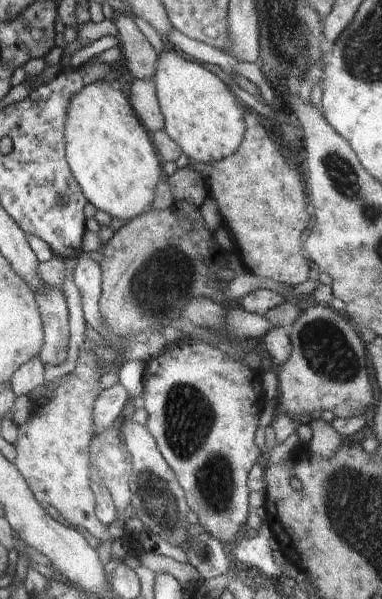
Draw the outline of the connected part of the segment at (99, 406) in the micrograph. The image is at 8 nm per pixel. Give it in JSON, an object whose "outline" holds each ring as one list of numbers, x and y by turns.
{"outline":[[121,383,101,390,92,411,94,437,122,418,121,411,129,398,128,391]]}

